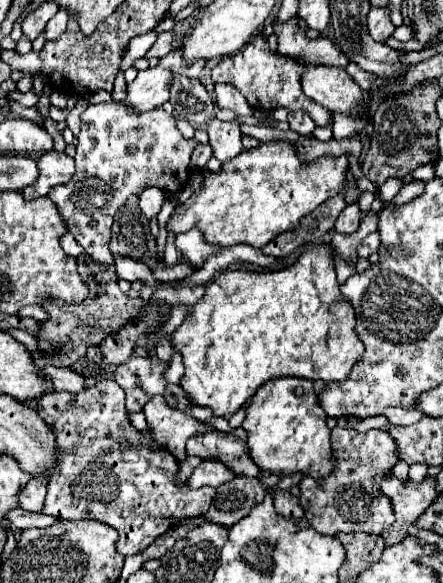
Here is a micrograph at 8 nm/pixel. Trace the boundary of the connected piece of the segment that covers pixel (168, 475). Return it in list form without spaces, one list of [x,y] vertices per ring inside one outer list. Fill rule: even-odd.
[[[100,380],[96,386],[86,388],[78,394],[44,394],[38,402],[40,418],[50,426],[58,440],[58,464],[52,468],[52,474],[48,478],[48,494],[42,512],[58,520],[98,520],[112,526],[120,534],[116,540],[116,550],[122,556],[140,554],[160,534],[172,528],[172,524],[184,518],[206,514],[214,498],[214,488],[210,486],[198,490],[192,490],[188,486],[178,488],[174,484],[178,460],[168,450],[160,448],[148,432],[138,432],[134,426],[130,426],[126,412],[124,390],[114,380]],[[122,440],[128,440],[132,446],[124,448]]]

